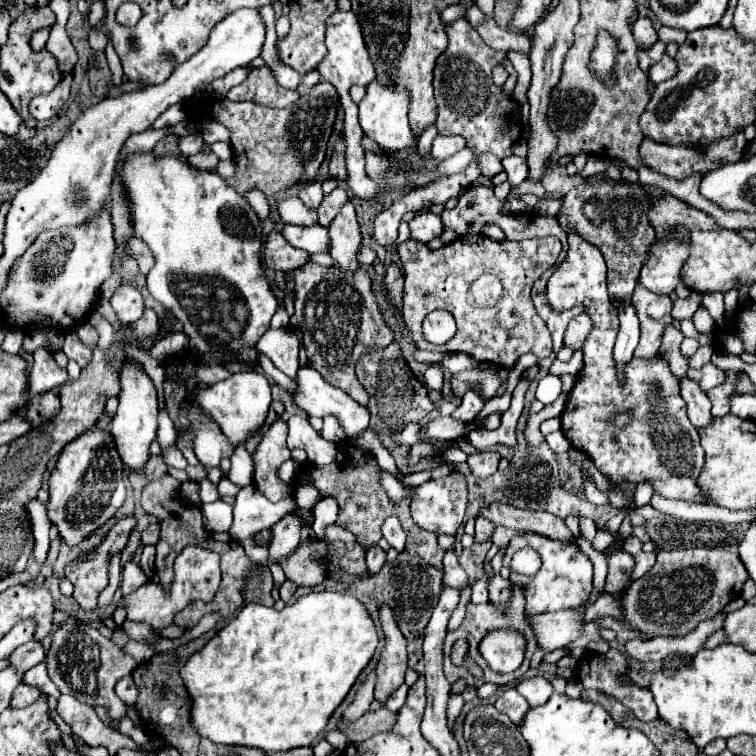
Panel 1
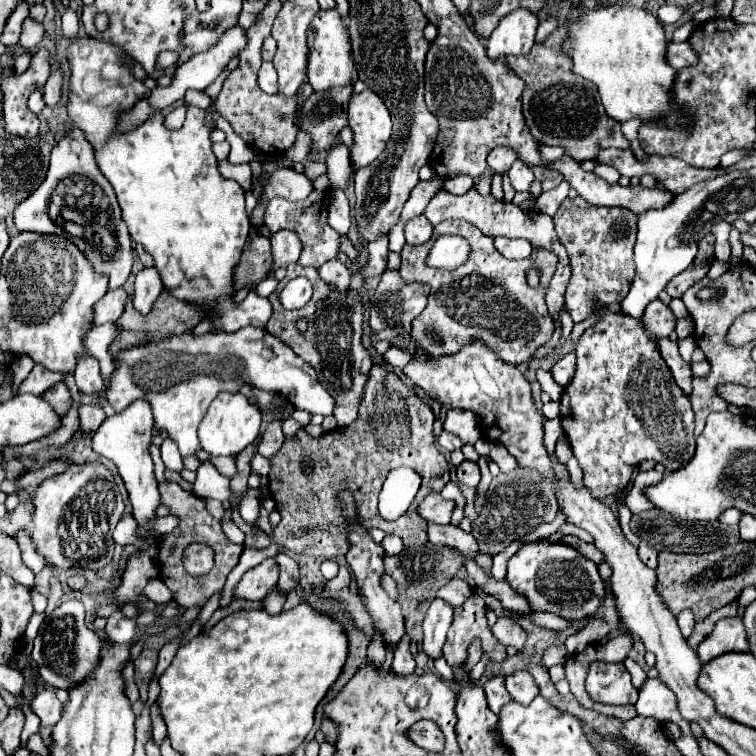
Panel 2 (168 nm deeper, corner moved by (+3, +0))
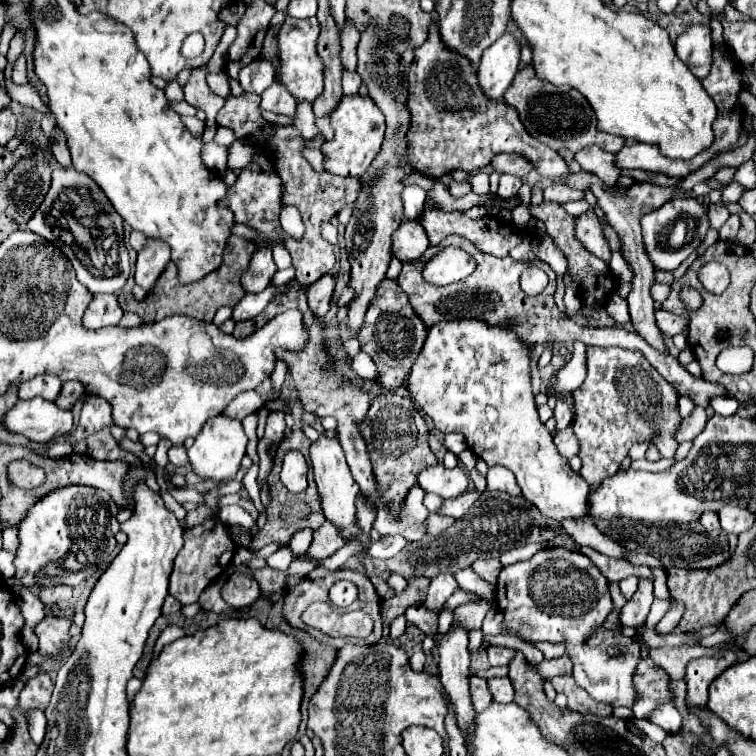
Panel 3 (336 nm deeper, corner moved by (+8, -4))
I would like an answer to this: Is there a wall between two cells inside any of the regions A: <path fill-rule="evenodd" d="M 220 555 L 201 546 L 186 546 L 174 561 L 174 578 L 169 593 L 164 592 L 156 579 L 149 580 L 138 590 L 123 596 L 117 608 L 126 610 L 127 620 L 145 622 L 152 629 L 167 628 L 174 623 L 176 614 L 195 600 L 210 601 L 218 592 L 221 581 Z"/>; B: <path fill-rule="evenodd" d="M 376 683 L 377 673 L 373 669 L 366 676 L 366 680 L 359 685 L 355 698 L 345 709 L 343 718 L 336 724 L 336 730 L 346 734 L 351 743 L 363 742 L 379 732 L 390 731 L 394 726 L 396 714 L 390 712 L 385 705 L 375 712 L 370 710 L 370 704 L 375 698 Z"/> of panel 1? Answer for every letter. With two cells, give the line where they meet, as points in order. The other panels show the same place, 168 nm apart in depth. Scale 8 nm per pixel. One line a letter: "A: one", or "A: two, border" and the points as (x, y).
A: one
B: two, border (369, 709), (354, 721), (348, 722), (342, 719)

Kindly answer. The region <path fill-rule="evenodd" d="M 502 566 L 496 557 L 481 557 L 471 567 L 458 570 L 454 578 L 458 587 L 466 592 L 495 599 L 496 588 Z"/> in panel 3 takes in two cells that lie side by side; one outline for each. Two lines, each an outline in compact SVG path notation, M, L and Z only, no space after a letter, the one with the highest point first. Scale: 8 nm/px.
M481 557L475 560L471 568L480 575L482 580L492 585L496 585L502 566L498 558L496 557Z
M471 567L458 570L454 574L458 587L466 592L476 593L476 595L495 599L496 588L485 580L480 578L477 572Z

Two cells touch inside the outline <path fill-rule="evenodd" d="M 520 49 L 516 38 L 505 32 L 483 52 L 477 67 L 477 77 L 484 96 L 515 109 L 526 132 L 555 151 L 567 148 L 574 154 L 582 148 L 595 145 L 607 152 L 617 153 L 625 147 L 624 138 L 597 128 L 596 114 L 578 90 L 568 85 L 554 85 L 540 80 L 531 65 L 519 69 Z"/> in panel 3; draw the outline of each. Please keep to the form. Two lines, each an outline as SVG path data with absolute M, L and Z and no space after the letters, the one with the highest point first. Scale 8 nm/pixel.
M505 32L483 52L477 67L477 77L484 96L501 101L519 71L520 49L516 38Z
M531 65L519 69L501 102L517 111L530 136L555 151L567 148L574 154L582 148L595 145L607 152L617 153L625 147L624 138L604 133L597 128L596 114L582 93L568 85L554 85L540 80Z

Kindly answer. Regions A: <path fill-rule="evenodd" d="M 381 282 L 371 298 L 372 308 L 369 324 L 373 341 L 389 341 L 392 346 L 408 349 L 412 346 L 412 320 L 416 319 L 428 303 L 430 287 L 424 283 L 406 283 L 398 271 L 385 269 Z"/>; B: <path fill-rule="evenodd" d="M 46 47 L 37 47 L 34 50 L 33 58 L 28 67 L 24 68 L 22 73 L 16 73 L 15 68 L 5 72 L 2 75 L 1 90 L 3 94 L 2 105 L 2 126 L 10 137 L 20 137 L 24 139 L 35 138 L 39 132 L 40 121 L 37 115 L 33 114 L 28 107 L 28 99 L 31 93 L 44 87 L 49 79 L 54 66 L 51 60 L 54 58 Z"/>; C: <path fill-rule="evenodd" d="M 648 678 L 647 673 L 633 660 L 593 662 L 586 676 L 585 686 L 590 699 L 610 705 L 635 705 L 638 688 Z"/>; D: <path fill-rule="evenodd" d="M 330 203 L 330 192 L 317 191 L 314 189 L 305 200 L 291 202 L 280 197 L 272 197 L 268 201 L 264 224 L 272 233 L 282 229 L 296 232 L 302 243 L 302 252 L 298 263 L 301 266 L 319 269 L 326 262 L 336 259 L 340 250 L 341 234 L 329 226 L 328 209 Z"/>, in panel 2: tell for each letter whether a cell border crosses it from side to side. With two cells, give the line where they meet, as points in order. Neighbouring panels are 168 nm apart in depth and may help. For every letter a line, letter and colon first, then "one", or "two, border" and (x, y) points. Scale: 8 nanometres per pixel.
A: one
B: one
C: two, border (623, 661), (622, 663), (631, 677), (631, 682), (637, 689)
D: one

